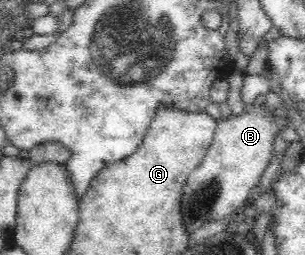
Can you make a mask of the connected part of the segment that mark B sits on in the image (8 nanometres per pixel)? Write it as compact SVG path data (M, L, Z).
M246 107L241 116L221 117L213 141L199 166L190 172L184 184L179 213L185 231L191 234L206 222L238 215L248 205L250 190L259 182L271 154L273 138L279 127L273 122L273 108Z

